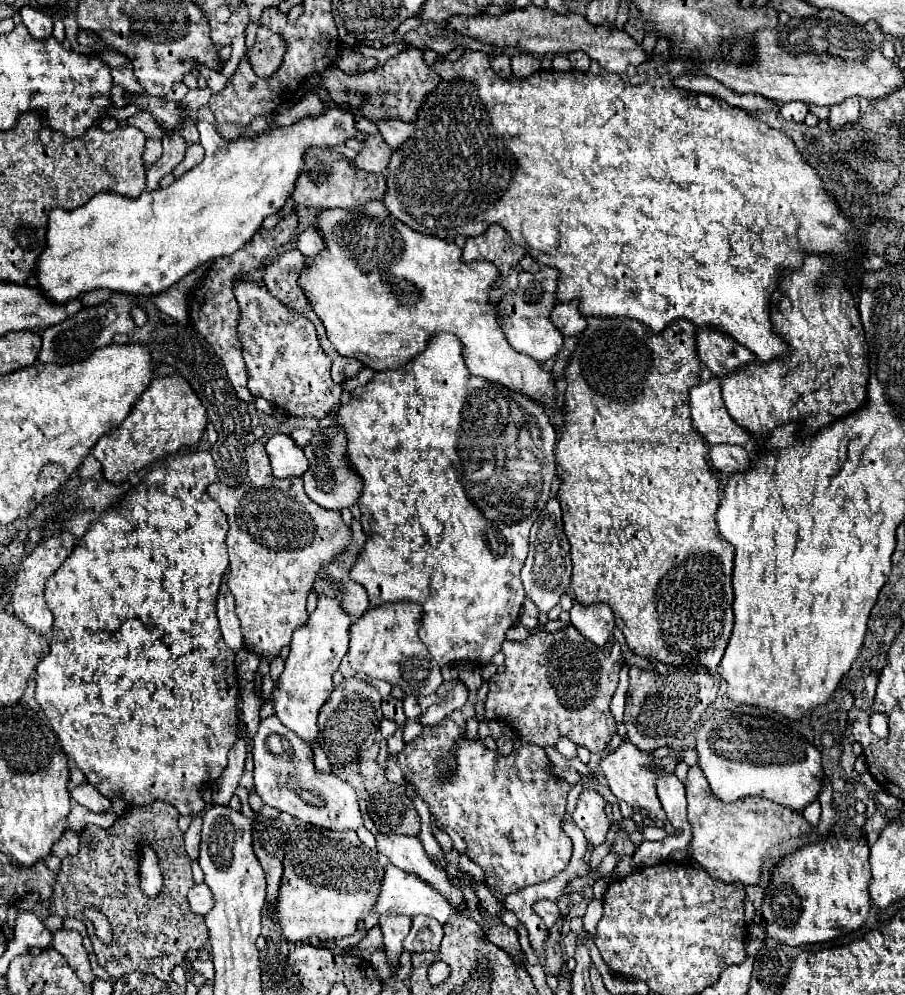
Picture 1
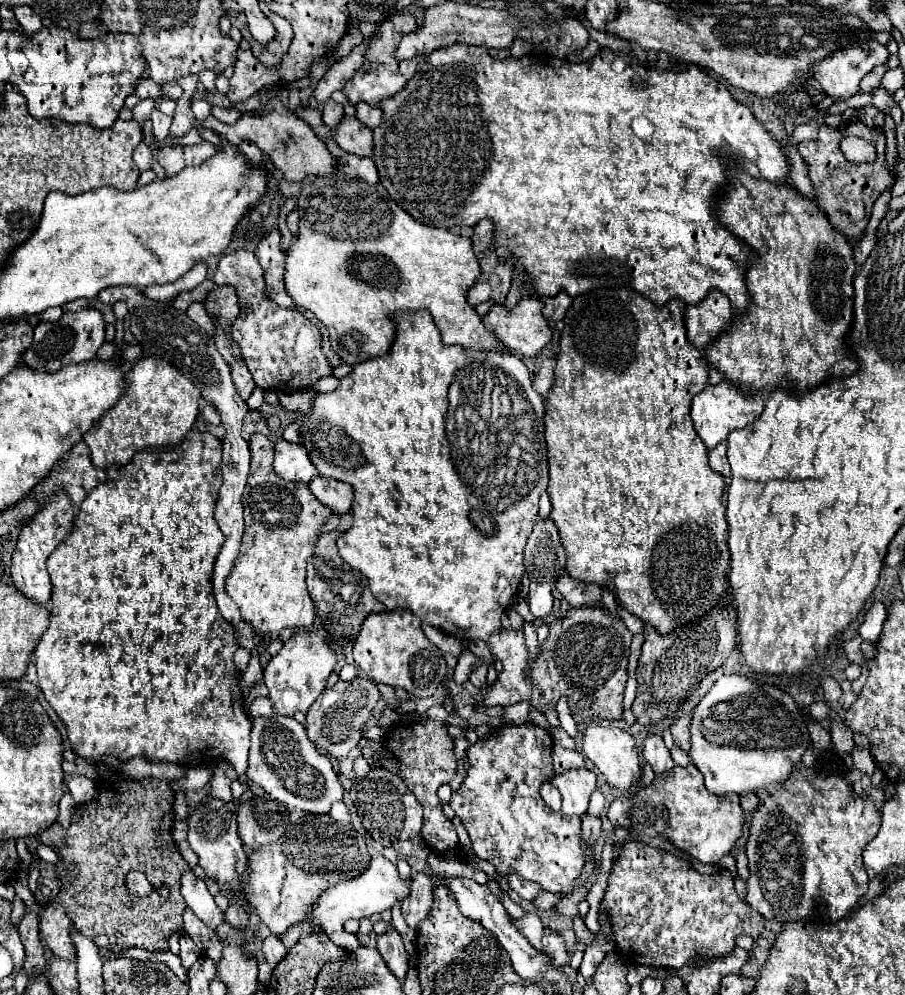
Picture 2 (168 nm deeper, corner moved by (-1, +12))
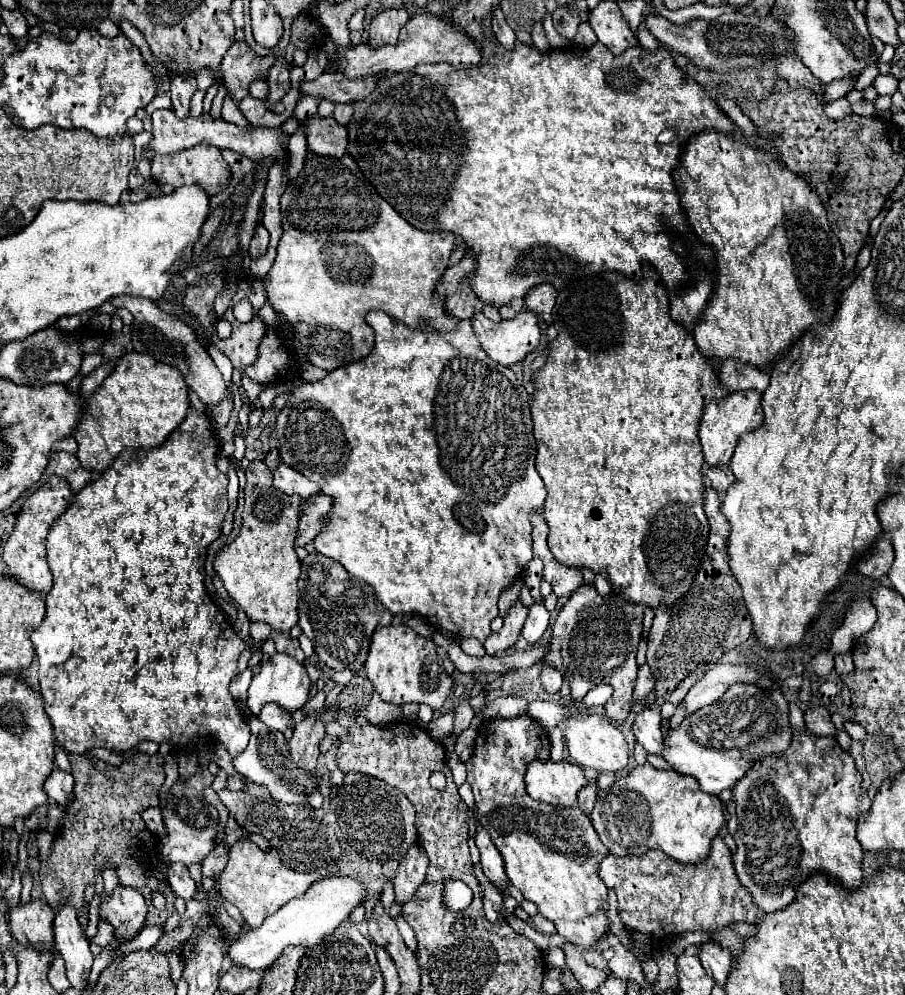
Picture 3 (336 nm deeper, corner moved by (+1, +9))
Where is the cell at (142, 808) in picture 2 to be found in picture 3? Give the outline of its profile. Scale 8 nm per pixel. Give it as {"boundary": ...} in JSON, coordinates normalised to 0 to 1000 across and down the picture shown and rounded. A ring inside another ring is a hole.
{"boundary":[[[149,756],[134,770],[123,770],[114,764],[98,764],[90,758],[78,758],[76,764],[81,770],[78,778],[83,780],[83,804],[72,812],[70,830],[67,830],[65,838],[61,840],[56,860],[45,866],[45,874],[43,874],[48,898],[54,907],[54,911],[59,915],[65,915],[67,911],[81,911],[85,917],[90,917],[94,911],[94,892],[105,888],[105,878],[114,876],[118,872],[125,872],[136,890],[145,890],[145,892],[158,896],[158,901],[162,905],[162,913],[165,913],[160,931],[180,931],[182,925],[193,917],[193,911],[191,911],[193,898],[191,898],[185,882],[176,884],[173,876],[169,874],[169,872],[173,872],[169,868],[169,864],[176,866],[173,864],[173,842],[162,834],[162,830],[156,822],[158,814],[176,808],[176,792],[182,784],[180,760],[176,756],[169,760]],[[167,894],[185,894],[185,913],[182,915],[173,915],[167,909]]]}

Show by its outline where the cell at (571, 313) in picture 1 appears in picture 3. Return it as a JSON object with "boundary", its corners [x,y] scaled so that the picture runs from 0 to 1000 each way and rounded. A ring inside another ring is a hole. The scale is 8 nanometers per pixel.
{"boundary":[[[598,285],[596,289],[591,289],[591,293],[585,293],[580,299],[580,308],[596,316],[604,326],[609,326],[609,312],[613,308],[615,302],[615,291],[609,285]]]}

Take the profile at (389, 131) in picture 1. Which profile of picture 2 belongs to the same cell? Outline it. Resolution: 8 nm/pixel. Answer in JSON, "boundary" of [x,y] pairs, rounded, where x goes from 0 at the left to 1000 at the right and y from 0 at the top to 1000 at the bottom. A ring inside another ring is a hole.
{"boundary":[[[394,104],[392,110],[394,110],[394,120],[399,124],[403,124],[406,128],[414,128],[414,126],[421,124],[421,110],[419,108],[410,108],[410,106],[403,106],[403,104]]]}

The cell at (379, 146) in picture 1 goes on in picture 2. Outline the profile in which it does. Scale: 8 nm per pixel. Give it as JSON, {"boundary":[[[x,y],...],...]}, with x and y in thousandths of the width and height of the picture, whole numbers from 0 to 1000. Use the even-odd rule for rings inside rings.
{"boundary":[[[379,116],[379,120],[366,130],[366,138],[383,154],[397,158],[412,156],[412,134],[392,118]]]}

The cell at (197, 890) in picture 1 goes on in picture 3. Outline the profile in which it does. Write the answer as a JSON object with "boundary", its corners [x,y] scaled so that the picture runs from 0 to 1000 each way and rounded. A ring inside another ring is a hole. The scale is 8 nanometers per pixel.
{"boundary":[[[191,866],[185,874],[185,882],[187,882],[187,888],[191,892],[191,896],[202,903],[202,905],[211,905],[215,903],[215,898],[220,896],[218,894],[218,888],[213,886],[213,882],[209,880],[209,874],[204,868],[198,868],[198,866]]]}

